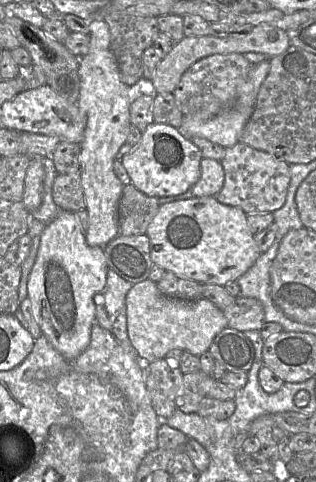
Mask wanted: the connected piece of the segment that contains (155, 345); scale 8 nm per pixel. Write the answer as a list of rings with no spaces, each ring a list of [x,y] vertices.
[[[146,279],[134,284],[126,296],[128,337],[138,358],[145,364],[165,359],[172,349],[180,349],[200,357],[208,351],[214,338],[228,327],[223,311],[213,302],[200,298],[182,300],[163,295],[156,282]]]

